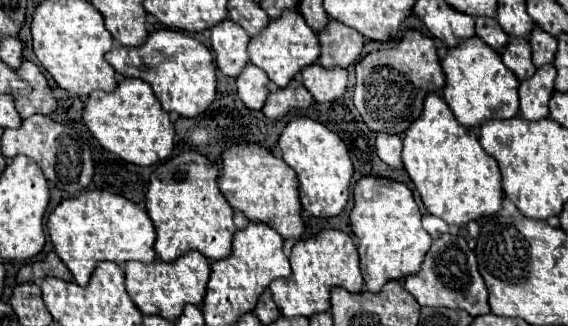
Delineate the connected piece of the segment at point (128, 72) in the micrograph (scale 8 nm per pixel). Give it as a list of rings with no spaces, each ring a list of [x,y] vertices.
[[[158,30],[138,48],[112,48],[106,54],[112,68],[124,78],[142,78],[148,82],[166,112],[196,118],[208,110],[216,98],[216,66],[212,52],[196,38],[178,30]]]

